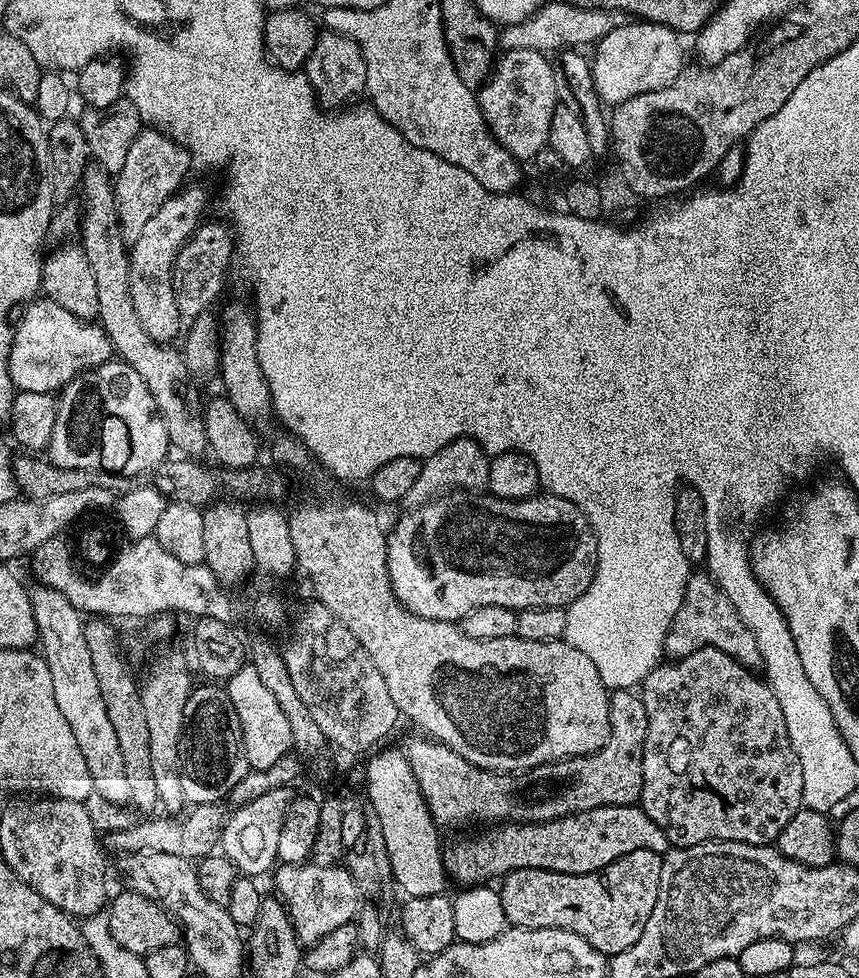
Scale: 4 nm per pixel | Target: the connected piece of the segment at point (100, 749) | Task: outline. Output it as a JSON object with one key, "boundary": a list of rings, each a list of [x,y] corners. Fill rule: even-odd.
{"boundary":[[[36,586],[36,589],[31,589],[30,595],[38,648],[46,666],[50,666],[50,679],[54,681],[54,702],[58,702],[58,710],[62,710],[62,718],[66,718],[70,730],[74,730],[78,750],[82,750],[82,758],[86,758],[92,791],[102,795],[108,802],[127,805],[130,789],[122,767],[122,749],[118,747],[114,726],[106,715],[102,690],[98,690],[98,674],[94,674],[94,661],[90,659],[90,650],[86,646],[85,617],[58,590]]]}

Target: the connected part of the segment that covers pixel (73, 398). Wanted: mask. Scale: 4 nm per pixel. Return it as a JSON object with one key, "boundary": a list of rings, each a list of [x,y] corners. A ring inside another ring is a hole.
{"boundary":[[[113,358],[102,366],[91,368],[89,372],[81,372],[65,388],[60,389],[56,401],[54,434],[50,434],[50,442],[46,449],[47,459],[52,463],[70,470],[90,470],[97,474],[115,472],[135,478],[143,472],[144,475],[151,473],[169,452],[166,426],[154,406],[150,390],[146,390],[146,382],[142,382],[142,374],[138,374],[134,366],[125,364],[119,358]]]}

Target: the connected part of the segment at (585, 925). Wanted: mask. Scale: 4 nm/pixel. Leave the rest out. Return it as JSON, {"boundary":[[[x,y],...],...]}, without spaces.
{"boundary":[[[645,848],[618,858],[601,872],[562,874],[537,868],[514,870],[499,881],[500,909],[513,928],[570,930],[578,938],[586,938],[605,958],[611,958],[630,950],[642,938],[646,918],[650,918],[654,902],[658,902],[661,874],[661,853]]]}

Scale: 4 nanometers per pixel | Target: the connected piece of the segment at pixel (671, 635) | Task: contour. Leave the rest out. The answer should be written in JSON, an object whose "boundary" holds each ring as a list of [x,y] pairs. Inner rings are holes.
{"boundary":[[[692,574],[688,577],[682,606],[678,606],[678,614],[674,614],[672,619],[672,628],[666,634],[664,651],[669,657],[679,658],[703,648],[722,650],[739,664],[745,664],[753,670],[761,667],[760,651],[754,642],[754,634],[744,625],[730,598],[726,598],[724,591],[716,585],[711,576]]]}

